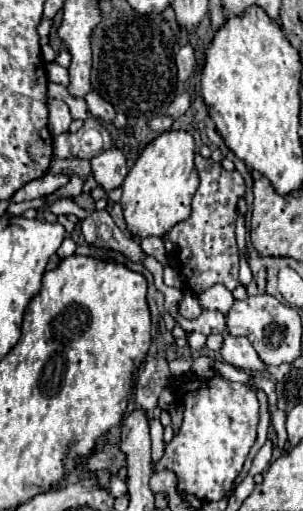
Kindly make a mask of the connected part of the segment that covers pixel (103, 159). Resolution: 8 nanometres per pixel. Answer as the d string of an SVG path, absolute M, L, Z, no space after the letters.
M111 147L111 149L99 153L89 163L91 163L91 171L93 171L95 181L105 191L119 187L127 175L127 159L125 159L123 151L117 147Z

